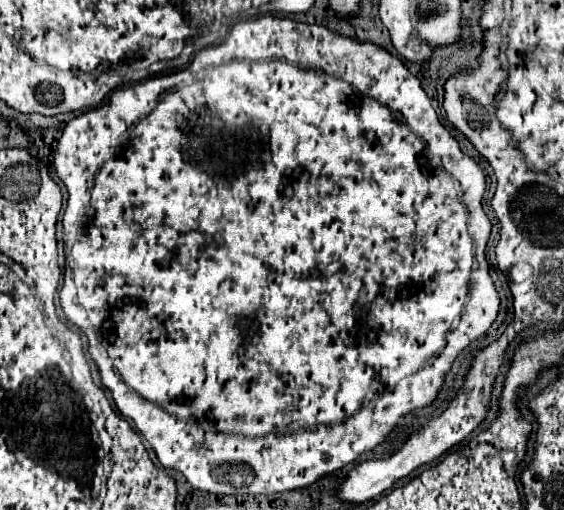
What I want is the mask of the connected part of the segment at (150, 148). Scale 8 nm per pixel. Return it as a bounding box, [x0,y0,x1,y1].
[55,16,499,494]

